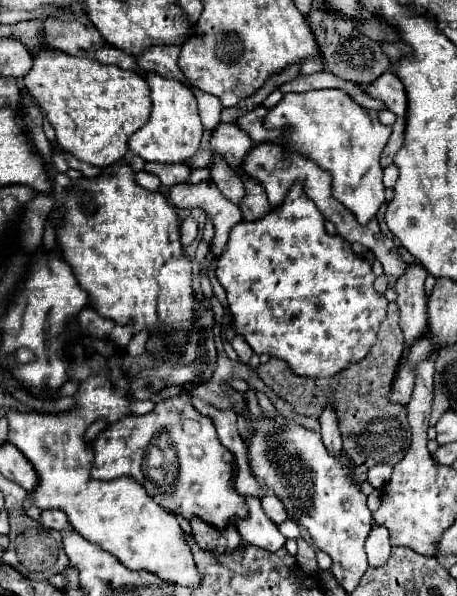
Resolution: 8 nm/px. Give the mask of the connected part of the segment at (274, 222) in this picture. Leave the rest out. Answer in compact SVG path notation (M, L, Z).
M294 183L294 187L290 189L288 197L284 199L284 203L280 207L272 209L266 217L262 217L258 221L240 221L238 225L234 225L234 229L230 231L230 239L226 243L226 249L220 255L220 259L218 259L216 277L222 283L222 287L226 289L226 293L228 293L228 303L230 303L230 311L234 315L234 329L236 329L236 333L246 337L246 341L254 349L254 353L258 353L258 355L268 353L272 357L284 359L290 365L292 371L296 371L298 375L306 375L306 377L328 377L328 375L338 373L340 369L344 369L346 363L360 361L370 351L370 347L374 345L378 327L386 319L388 299L384 295L376 293L374 287L372 287L372 283L376 279L374 273L372 273L372 265L366 259L358 257L352 251L350 243L346 243L346 239L342 239L340 235L328 235L326 233L326 229L324 229L324 215L314 207L314 201L304 193L300 183Z

